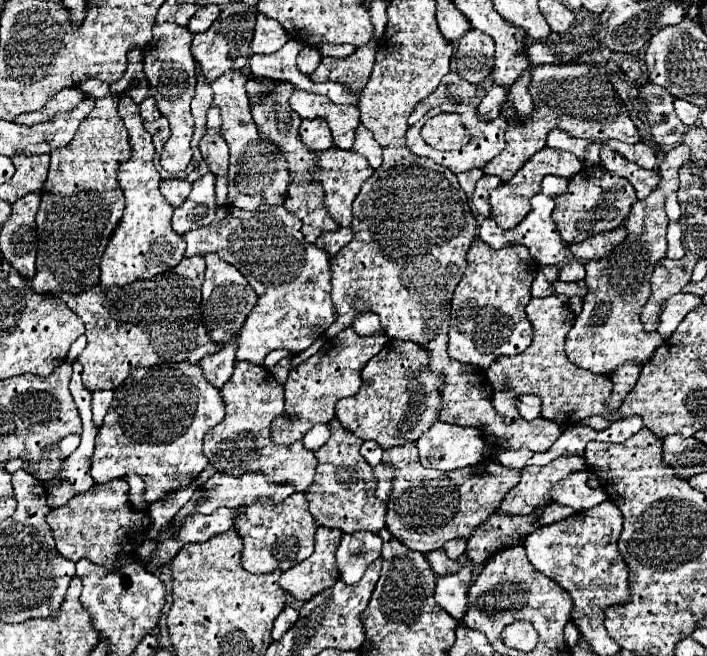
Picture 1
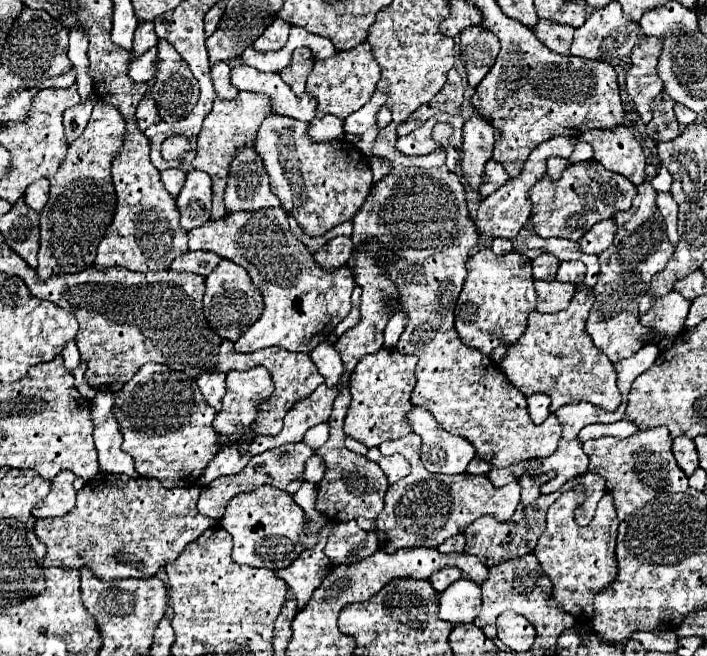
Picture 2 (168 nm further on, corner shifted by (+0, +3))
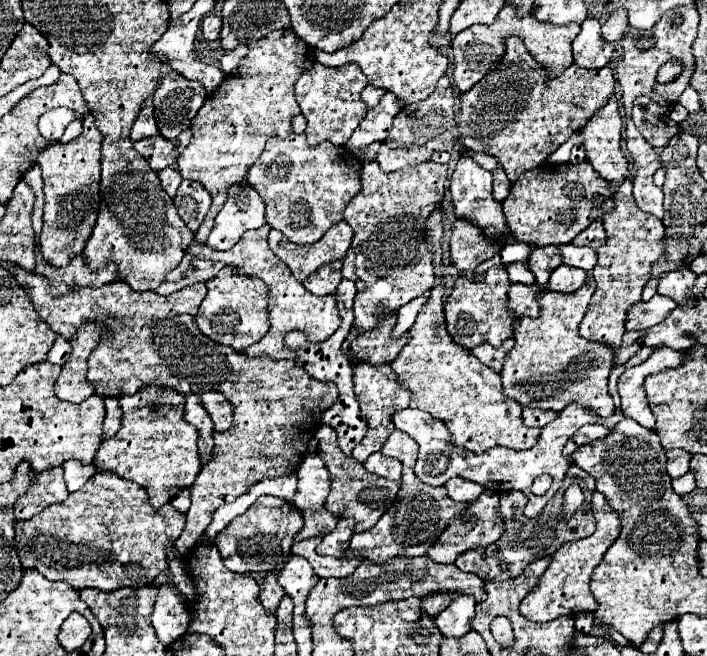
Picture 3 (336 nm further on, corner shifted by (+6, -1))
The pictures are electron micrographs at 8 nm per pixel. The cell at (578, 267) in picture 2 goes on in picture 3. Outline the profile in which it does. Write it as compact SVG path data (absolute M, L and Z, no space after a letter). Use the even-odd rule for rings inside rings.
M561 264L549 278L549 290L553 292L575 292L585 284L585 270L581 268L573 268L573 266L565 266Z

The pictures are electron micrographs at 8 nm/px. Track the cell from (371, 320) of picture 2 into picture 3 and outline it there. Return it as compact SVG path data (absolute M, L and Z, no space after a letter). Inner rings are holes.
M367 162L361 172L361 190L359 194L347 204L345 208L345 222L353 228L355 236L351 242L351 248L343 260L343 278L353 280L357 284L357 296L355 296L355 322L345 338L341 352L351 360L353 352L349 350L349 344L353 338L357 338L363 332L369 332L379 326L379 322L397 312L403 304L411 302L413 298L425 294L433 286L433 264L431 264L431 248L425 242L425 220L427 216L439 206L443 200L443 188L445 188L445 178L447 178L447 164L437 164L437 162L425 162L417 166L407 166L397 172L383 172L377 162Z

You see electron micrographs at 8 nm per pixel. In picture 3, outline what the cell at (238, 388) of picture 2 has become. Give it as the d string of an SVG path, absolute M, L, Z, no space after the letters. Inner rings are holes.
M217 390L203 392L201 394L201 404L211 414L217 432L225 432L225 430L231 428L231 424L233 424L233 408L231 408L231 404L227 402L227 398L221 392L217 392Z

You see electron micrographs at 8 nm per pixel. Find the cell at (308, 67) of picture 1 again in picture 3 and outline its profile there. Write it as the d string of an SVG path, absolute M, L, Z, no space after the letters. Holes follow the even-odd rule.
M273 30L269 32L265 38L251 42L249 44L249 54L245 56L245 62L241 64L241 70L237 70L237 74L227 76L219 90L215 90L213 94L207 96L205 104L199 108L197 116L191 122L191 130L193 130L193 138L189 142L189 146L183 150L183 154L177 158L177 166L183 178L191 178L201 182L211 198L213 204L209 208L209 214L205 216L201 228L195 234L197 242L205 242L207 236L213 230L213 222L217 212L223 208L225 200L227 200L227 190L229 186L233 186L235 182L243 180L249 166L259 158L261 150L265 148L265 142L269 136L279 136L285 138L287 134L291 134L291 118L295 114L299 114L299 106L293 94L293 86L297 82L297 78L309 70L309 66L313 66L313 50L307 46L307 42L301 42L301 38L297 38L291 30Z

